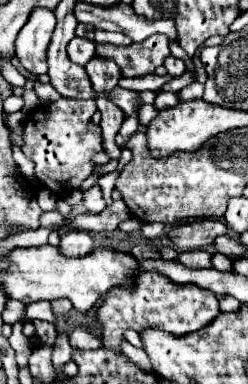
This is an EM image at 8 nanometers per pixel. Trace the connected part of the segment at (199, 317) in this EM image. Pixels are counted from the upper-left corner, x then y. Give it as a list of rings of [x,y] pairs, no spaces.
[[[144,271],[142,277],[138,277],[138,289],[134,289],[134,293],[130,293],[130,289],[112,289],[106,295],[104,303],[98,309],[98,319],[102,323],[104,347],[114,349],[118,353],[126,329],[142,331],[148,327],[158,327],[172,335],[186,335],[214,321],[218,313],[220,309],[214,293],[200,287],[188,287],[188,285],[174,287],[172,281],[158,275],[156,271]]]

